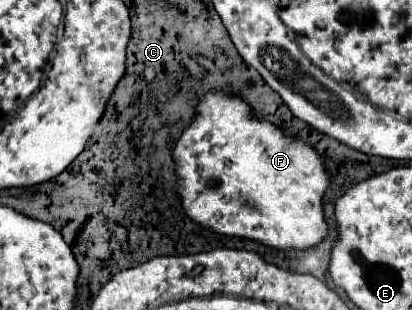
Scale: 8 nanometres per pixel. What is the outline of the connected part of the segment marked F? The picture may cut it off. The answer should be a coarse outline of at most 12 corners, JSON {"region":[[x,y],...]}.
{"region":[[206,94],[174,148],[204,228],[304,250],[328,230],[316,150]]}

